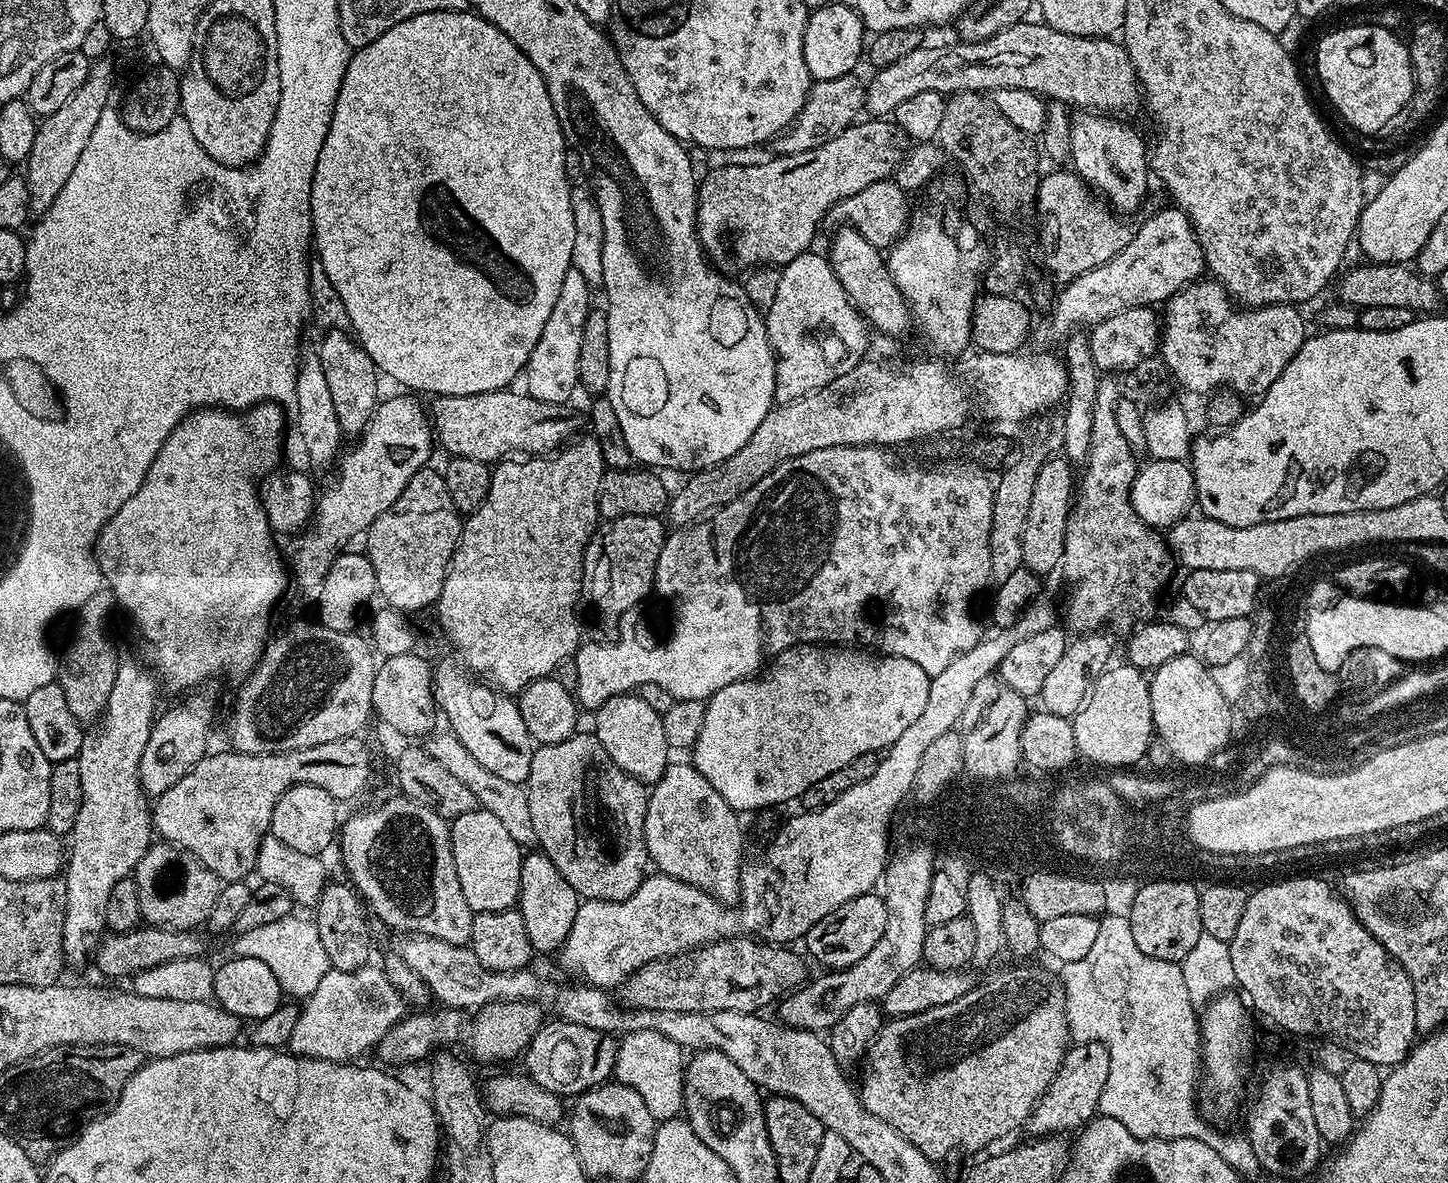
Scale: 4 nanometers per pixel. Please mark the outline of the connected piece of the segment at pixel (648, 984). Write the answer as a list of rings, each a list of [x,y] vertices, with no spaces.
[[[744,934],[729,936],[727,940],[701,944],[699,948],[691,948],[676,956],[646,962],[646,966],[624,979],[618,996],[627,1007],[642,1010],[755,1013],[764,1010],[760,1008],[766,1007],[771,1000],[779,1001],[805,983],[805,957],[788,948],[791,947],[757,942]]]

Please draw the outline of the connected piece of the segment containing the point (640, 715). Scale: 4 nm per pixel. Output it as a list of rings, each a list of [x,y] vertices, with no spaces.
[[[625,694],[611,696],[601,708],[595,709],[594,716],[594,734],[620,769],[645,786],[651,786],[662,778],[670,763],[670,749],[662,730],[661,713],[642,702],[639,694]]]

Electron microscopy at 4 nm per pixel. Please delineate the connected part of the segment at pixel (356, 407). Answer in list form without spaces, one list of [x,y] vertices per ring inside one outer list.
[[[328,330],[323,334],[325,336],[320,340],[318,353],[327,385],[330,386],[331,400],[334,402],[340,431],[345,437],[356,438],[372,419],[378,397],[381,395],[380,384],[376,381],[378,369],[370,354],[366,354],[366,350],[348,332]]]

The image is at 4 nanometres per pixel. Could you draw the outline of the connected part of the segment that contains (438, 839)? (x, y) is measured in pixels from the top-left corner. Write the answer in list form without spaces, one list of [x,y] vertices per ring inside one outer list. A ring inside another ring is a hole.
[[[396,794],[393,800],[369,812],[360,812],[345,824],[343,821],[338,832],[338,848],[339,844],[340,856],[348,871],[347,879],[370,907],[375,919],[377,916],[386,927],[397,928],[400,934],[429,936],[451,944],[467,945],[471,941],[474,913],[466,902],[466,894],[462,894],[462,882],[458,882],[449,821],[407,796]]]

